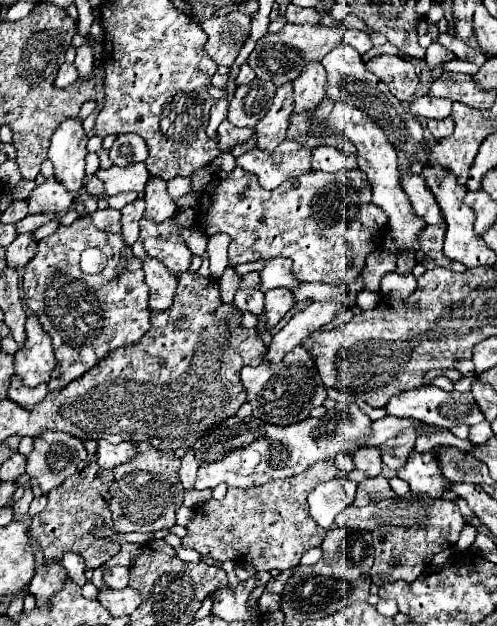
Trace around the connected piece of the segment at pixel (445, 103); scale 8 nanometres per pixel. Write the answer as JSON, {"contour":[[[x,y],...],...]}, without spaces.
{"contour":[[[422,96],[422,98],[416,98],[416,100],[410,104],[410,112],[412,112],[414,116],[424,116],[424,118],[442,120],[442,118],[450,116],[450,112],[452,112],[452,102],[450,102],[450,100],[442,100],[442,98]]]}

